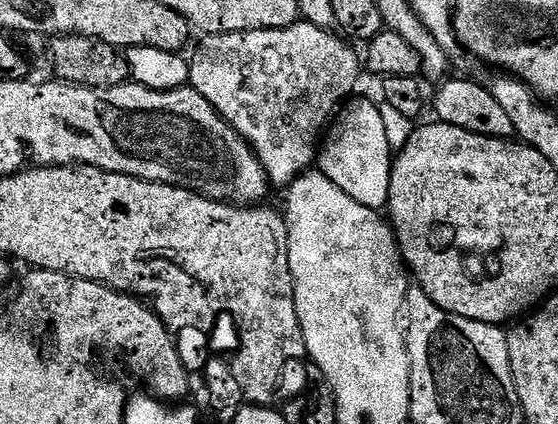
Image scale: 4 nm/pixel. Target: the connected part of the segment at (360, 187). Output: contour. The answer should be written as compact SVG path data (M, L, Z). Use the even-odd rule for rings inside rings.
M350 98L328 124L315 163L327 181L339 185L347 197L359 201L359 205L381 209L389 201L395 152L387 141L387 127L383 125L380 106L369 99L357 98Z

